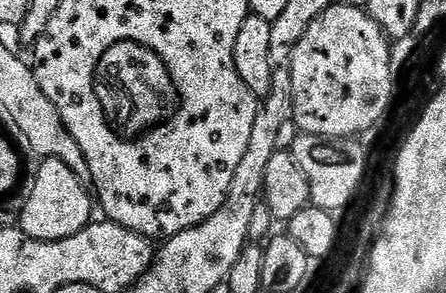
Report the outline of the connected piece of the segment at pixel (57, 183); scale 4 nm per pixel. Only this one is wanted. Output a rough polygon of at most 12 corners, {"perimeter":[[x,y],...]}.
{"perimeter":[[44,158],[20,229],[58,241],[94,220],[95,201],[59,159]]}

